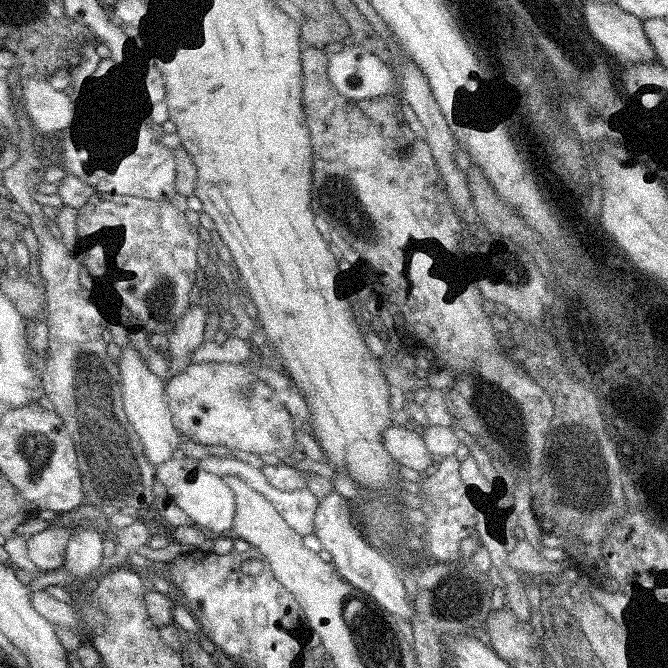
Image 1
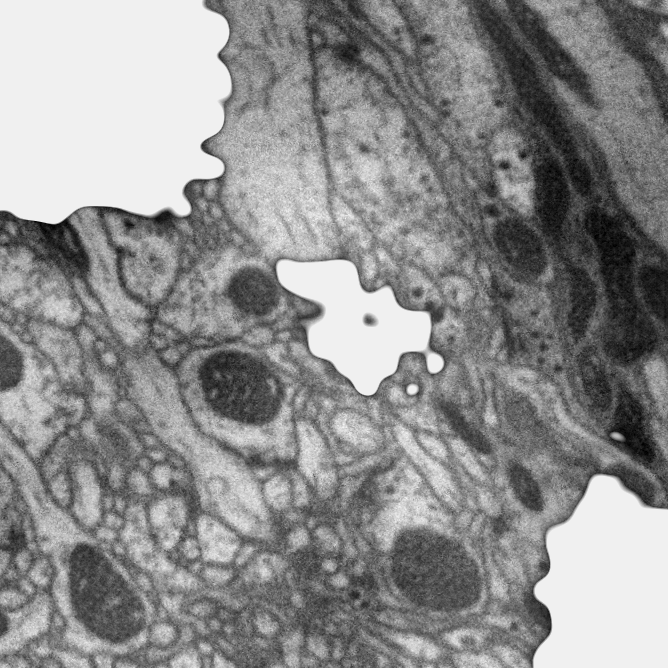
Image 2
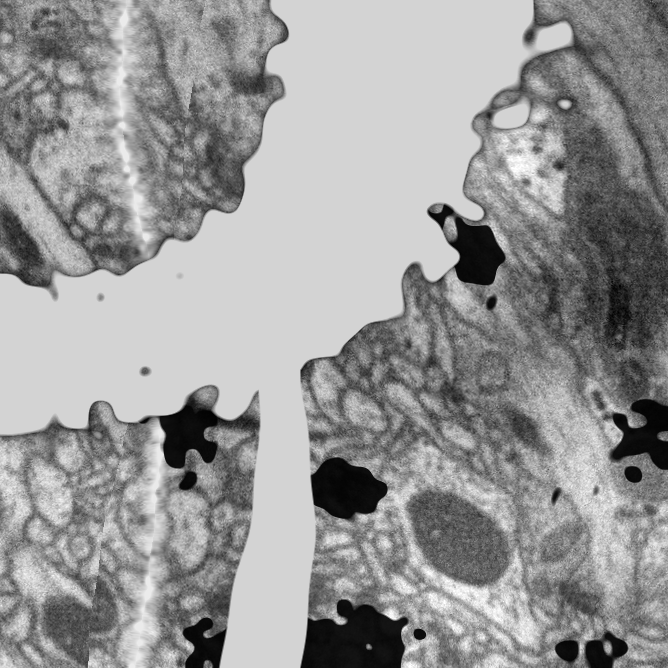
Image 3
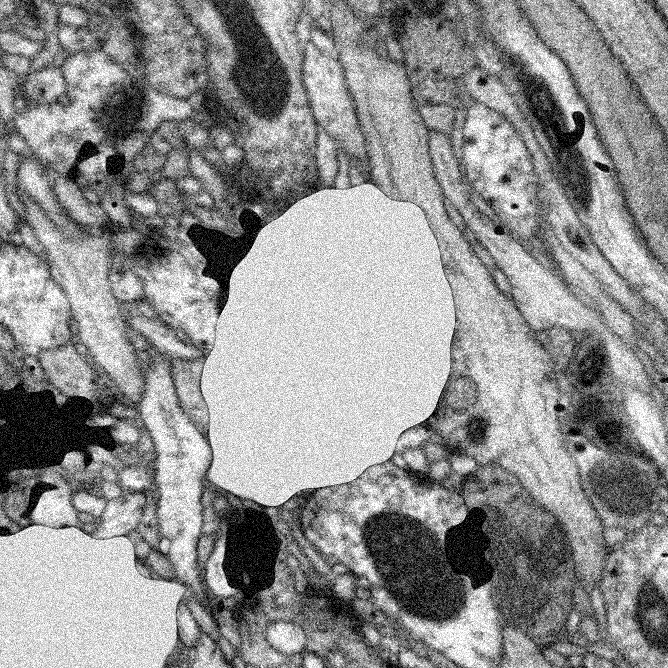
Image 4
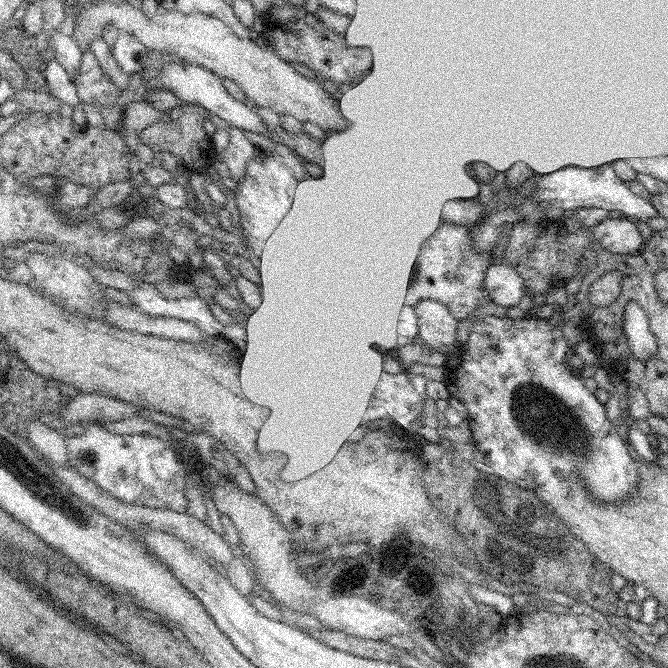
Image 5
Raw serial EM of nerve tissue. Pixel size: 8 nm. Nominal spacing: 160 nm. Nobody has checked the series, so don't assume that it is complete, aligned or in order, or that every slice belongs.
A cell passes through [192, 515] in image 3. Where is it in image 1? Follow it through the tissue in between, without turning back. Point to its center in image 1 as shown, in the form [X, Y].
[201, 495]

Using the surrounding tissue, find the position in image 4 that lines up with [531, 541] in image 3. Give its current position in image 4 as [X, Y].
[504, 574]

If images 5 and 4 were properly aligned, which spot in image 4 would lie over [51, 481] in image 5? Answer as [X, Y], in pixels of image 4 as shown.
[510, 78]

